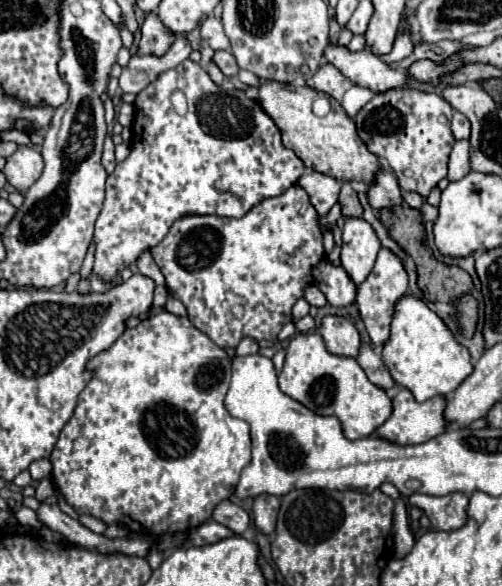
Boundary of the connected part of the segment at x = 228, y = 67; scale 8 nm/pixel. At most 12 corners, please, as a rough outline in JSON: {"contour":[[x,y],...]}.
{"contour":[[215,51],[213,63],[225,77],[235,77],[239,67],[229,51]]}

